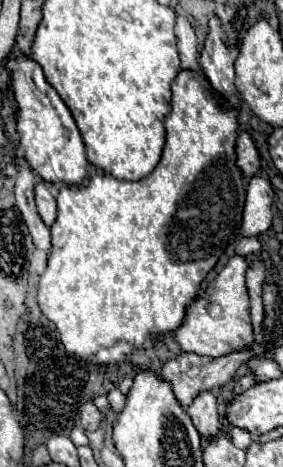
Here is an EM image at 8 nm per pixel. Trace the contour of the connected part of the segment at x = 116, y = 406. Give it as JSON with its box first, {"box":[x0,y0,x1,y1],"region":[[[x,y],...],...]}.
{"box":[106,388,124,412],"region":[[[112,388],[106,398],[108,398],[108,402],[110,402],[110,406],[112,406],[114,412],[120,412],[124,408],[124,394],[118,388]]]}

